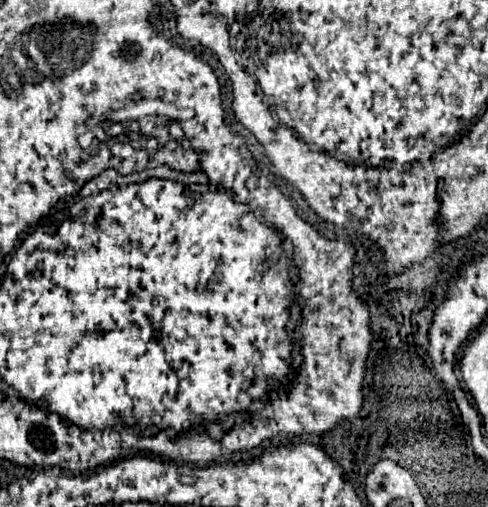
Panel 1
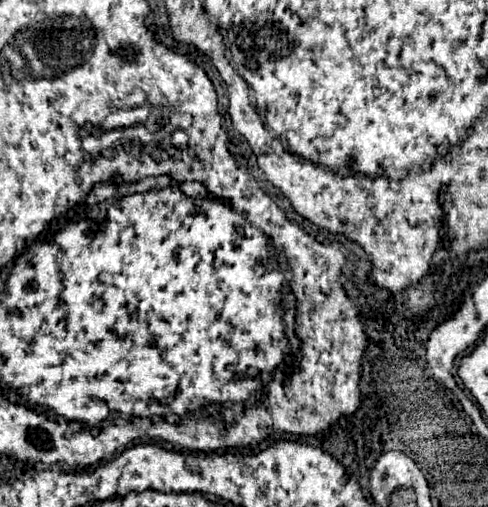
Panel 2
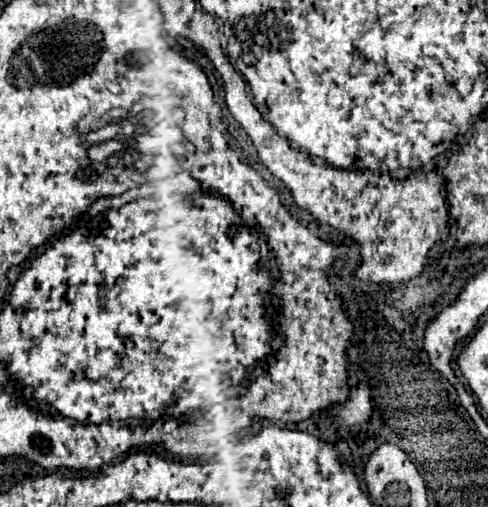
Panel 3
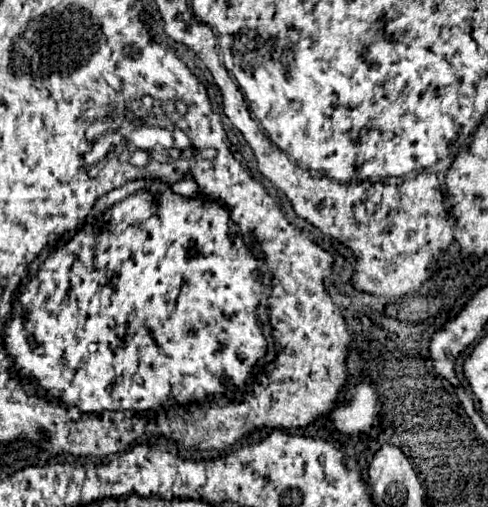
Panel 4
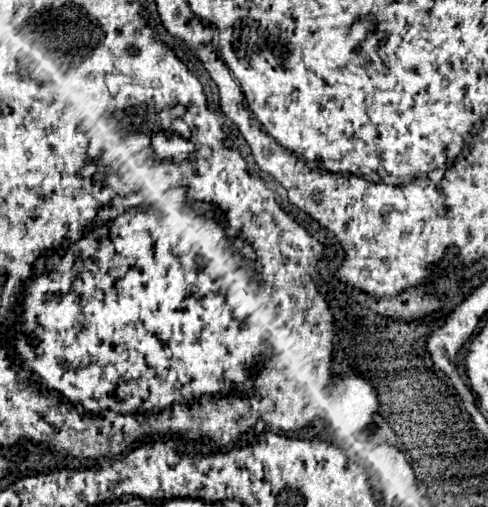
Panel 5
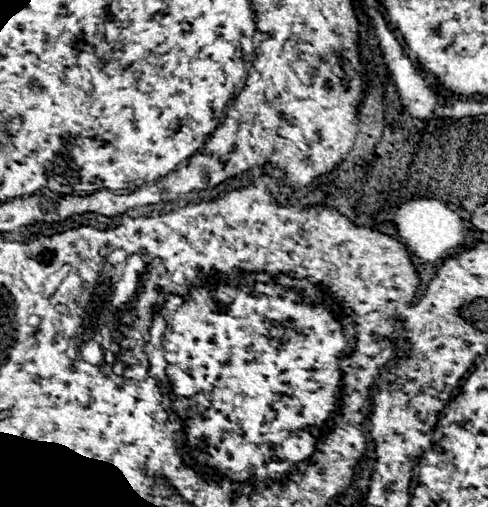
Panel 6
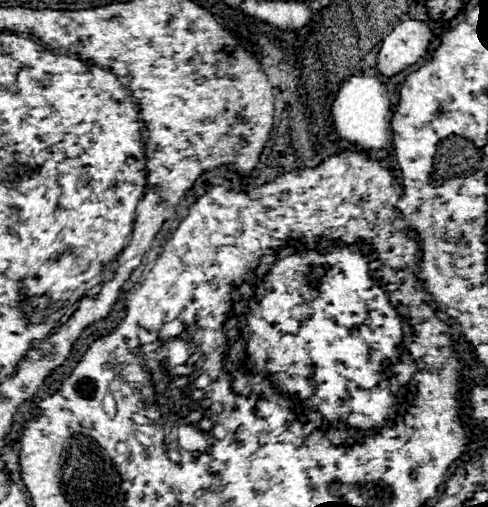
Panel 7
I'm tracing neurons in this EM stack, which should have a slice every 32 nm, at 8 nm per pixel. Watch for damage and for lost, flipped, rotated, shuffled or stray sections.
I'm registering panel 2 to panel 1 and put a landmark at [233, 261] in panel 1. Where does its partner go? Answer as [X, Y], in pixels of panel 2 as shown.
[233, 264]

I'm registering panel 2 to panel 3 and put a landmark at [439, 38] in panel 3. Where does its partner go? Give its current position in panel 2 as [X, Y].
[442, 41]

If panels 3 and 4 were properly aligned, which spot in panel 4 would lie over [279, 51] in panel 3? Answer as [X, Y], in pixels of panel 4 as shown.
[280, 65]

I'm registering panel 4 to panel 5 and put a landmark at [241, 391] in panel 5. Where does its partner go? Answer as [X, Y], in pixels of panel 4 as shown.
[238, 387]

